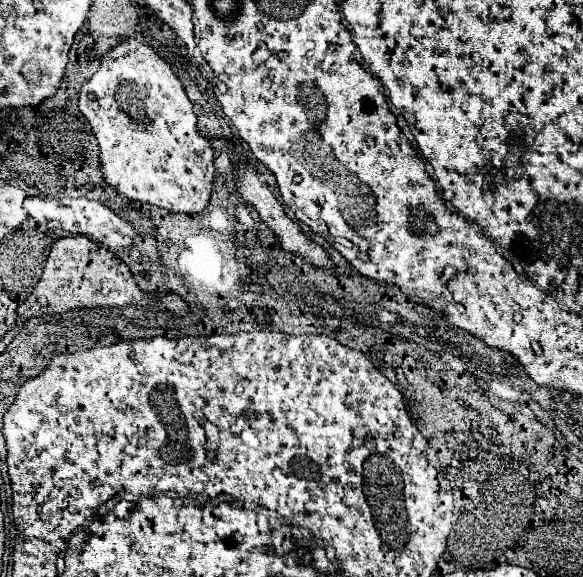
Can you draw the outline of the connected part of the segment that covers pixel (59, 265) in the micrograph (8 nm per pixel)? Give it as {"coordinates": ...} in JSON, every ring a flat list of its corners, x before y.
{"coordinates":[[76,235,60,237,52,245,42,275,28,297,30,301,38,301,40,305,46,305,46,307,38,307,36,303,36,311,44,311,52,315,60,315,64,311,78,307,124,307,130,303,138,303,154,309,154,305,150,303,152,295,144,295,138,289,124,261,114,257,114,253,104,249,100,243]]}

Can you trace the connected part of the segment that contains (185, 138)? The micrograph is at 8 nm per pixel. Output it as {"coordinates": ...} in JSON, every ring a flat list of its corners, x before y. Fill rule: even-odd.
{"coordinates":[[130,37,106,53,100,69,78,95,78,109,96,135,106,183,116,185,118,191,130,199,168,211,202,213,202,209,206,209,212,195,212,181,216,179,212,163,214,151,210,141,198,133,198,117,180,79,152,47]]}

